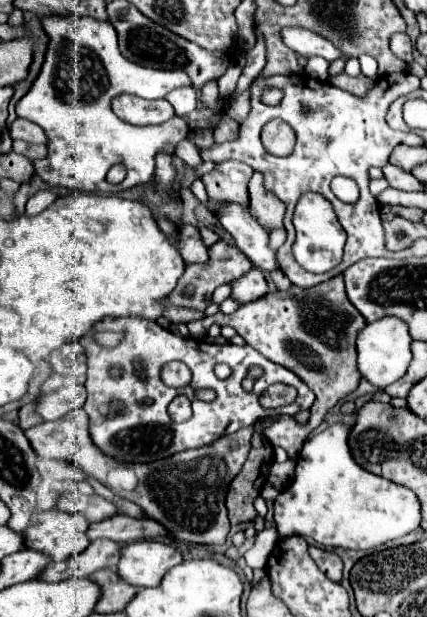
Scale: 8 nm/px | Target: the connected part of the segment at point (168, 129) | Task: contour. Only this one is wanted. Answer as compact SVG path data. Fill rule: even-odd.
M66 16L66 18L42 18L42 28L48 36L48 48L46 48L46 58L44 58L44 64L42 64L42 70L38 74L38 78L34 80L34 84L30 86L30 90L26 92L26 96L16 104L16 114L26 118L26 120L32 120L34 124L38 124L46 136L48 136L48 156L44 160L36 160L34 166L36 166L36 174L50 186L64 186L64 188L70 188L70 190L78 190L78 192L106 192L106 194L118 194L118 192L124 192L124 190L130 190L130 188L136 188L136 186L144 186L146 182L150 182L154 178L154 170L156 170L156 154L158 152L164 152L164 154L174 154L174 148L180 140L184 140L188 136L188 128L182 128L182 122L176 124L176 122L166 122L166 124L160 124L160 126L132 126L132 124L126 124L124 120L120 120L112 108L110 108L110 102L114 96L118 94L136 94L140 98L164 98L168 92L172 92L174 88L180 88L180 86L186 86L186 84L192 84L190 78L180 72L180 70L156 70L156 68L144 68L144 66L138 66L134 62L128 62L118 47L117 33L114 26L110 26L108 22L102 22L102 20L96 20L96 18L90 18L90 16ZM114 164L124 164L126 168L126 178L120 182L120 184L108 184L106 182L106 174L108 170L114 166Z

